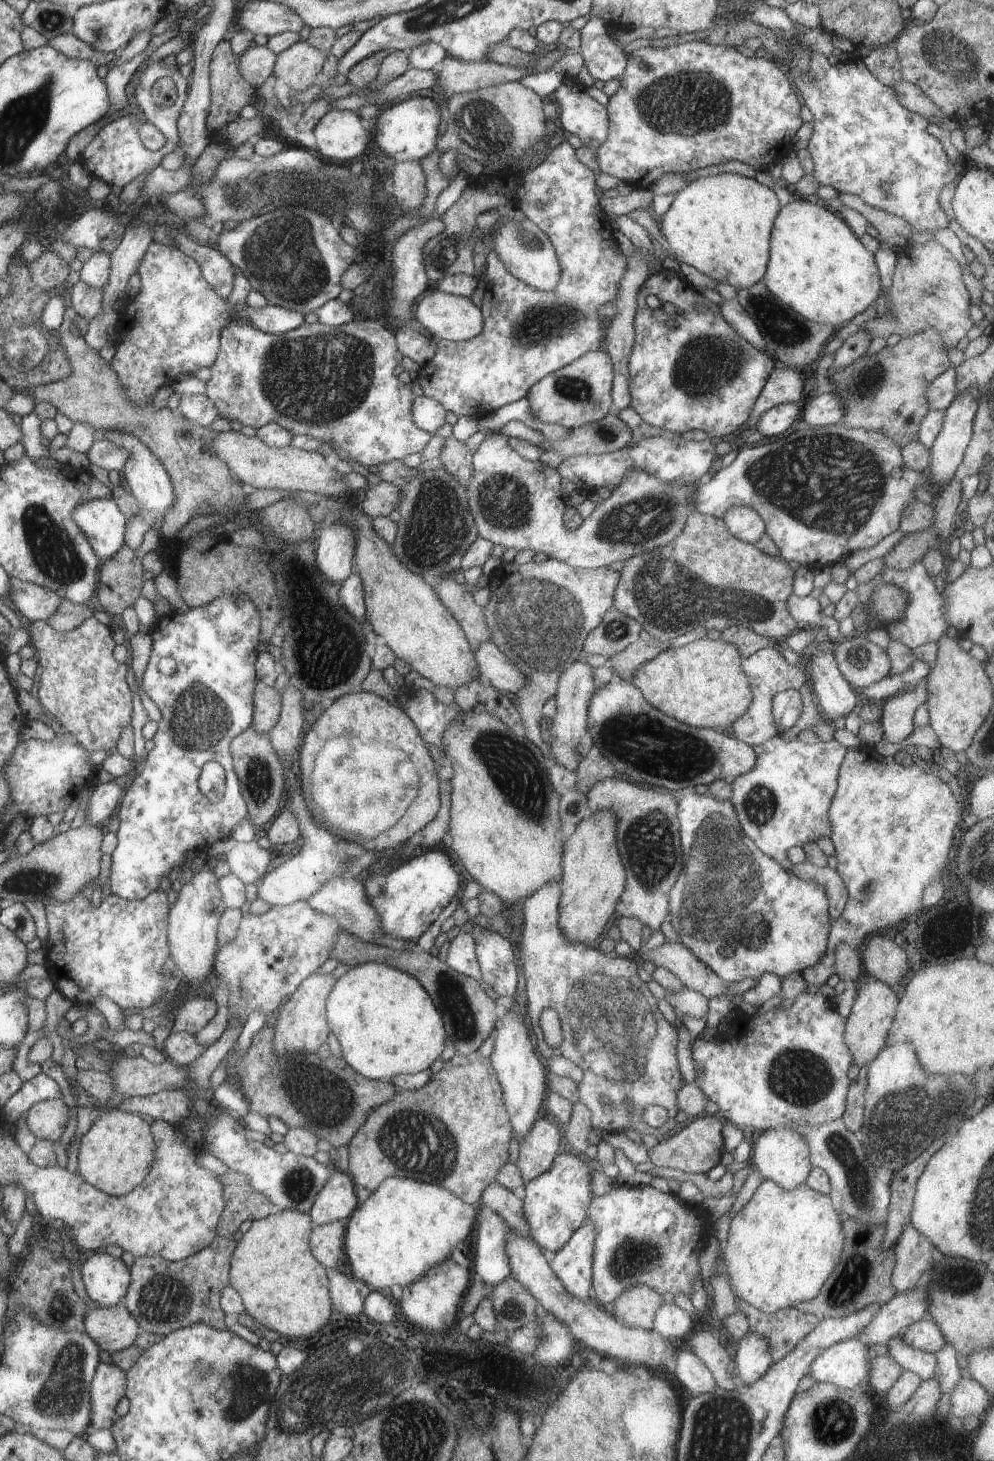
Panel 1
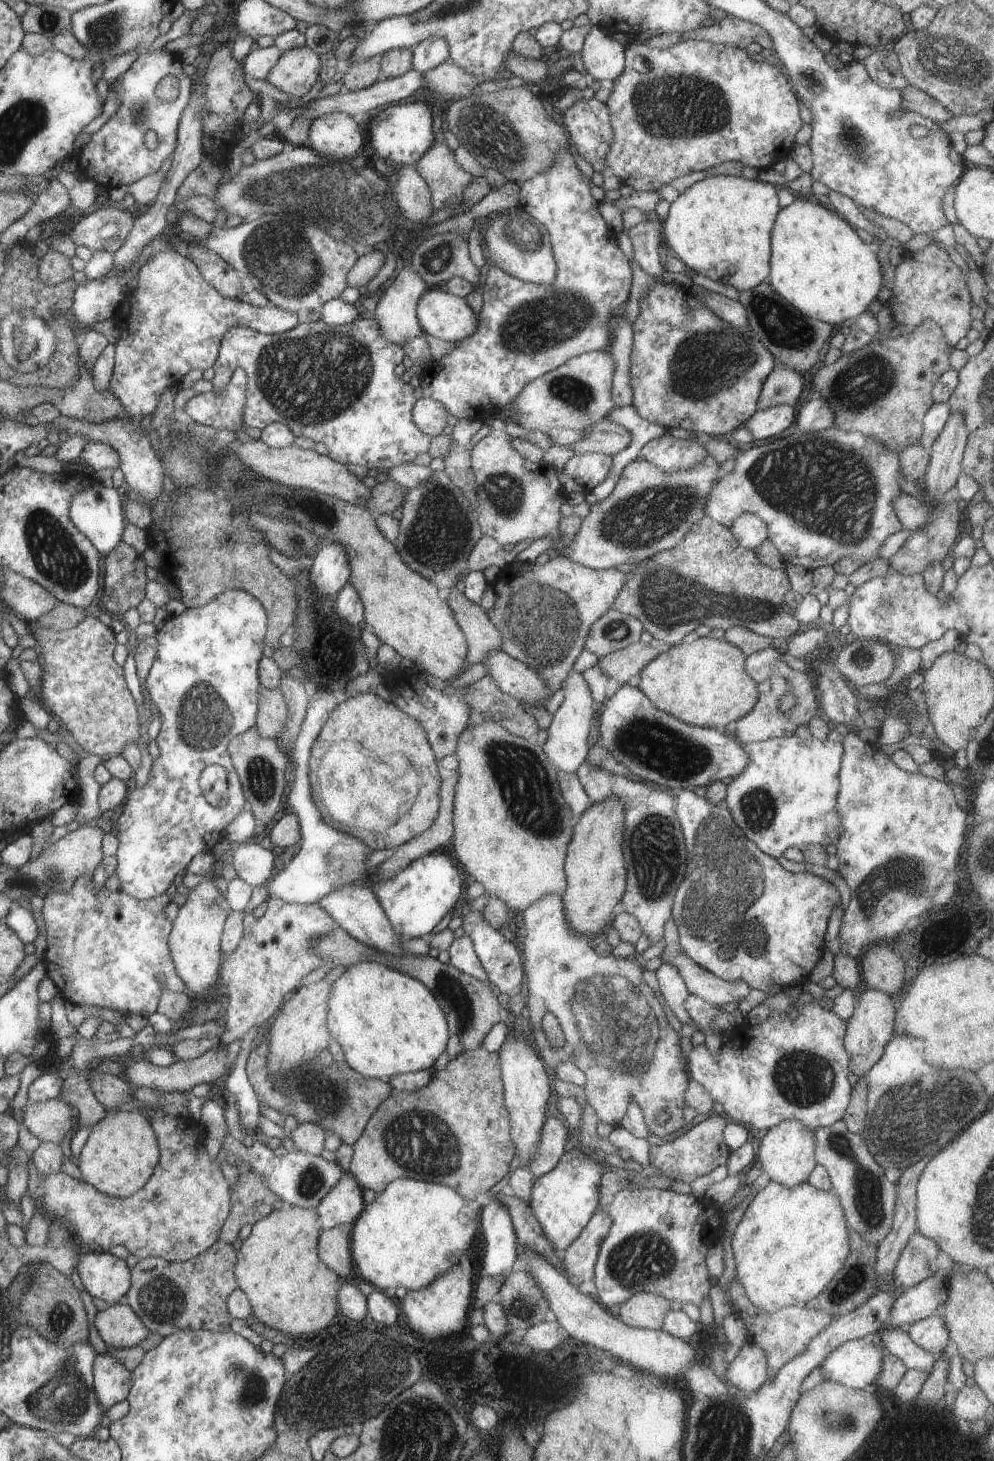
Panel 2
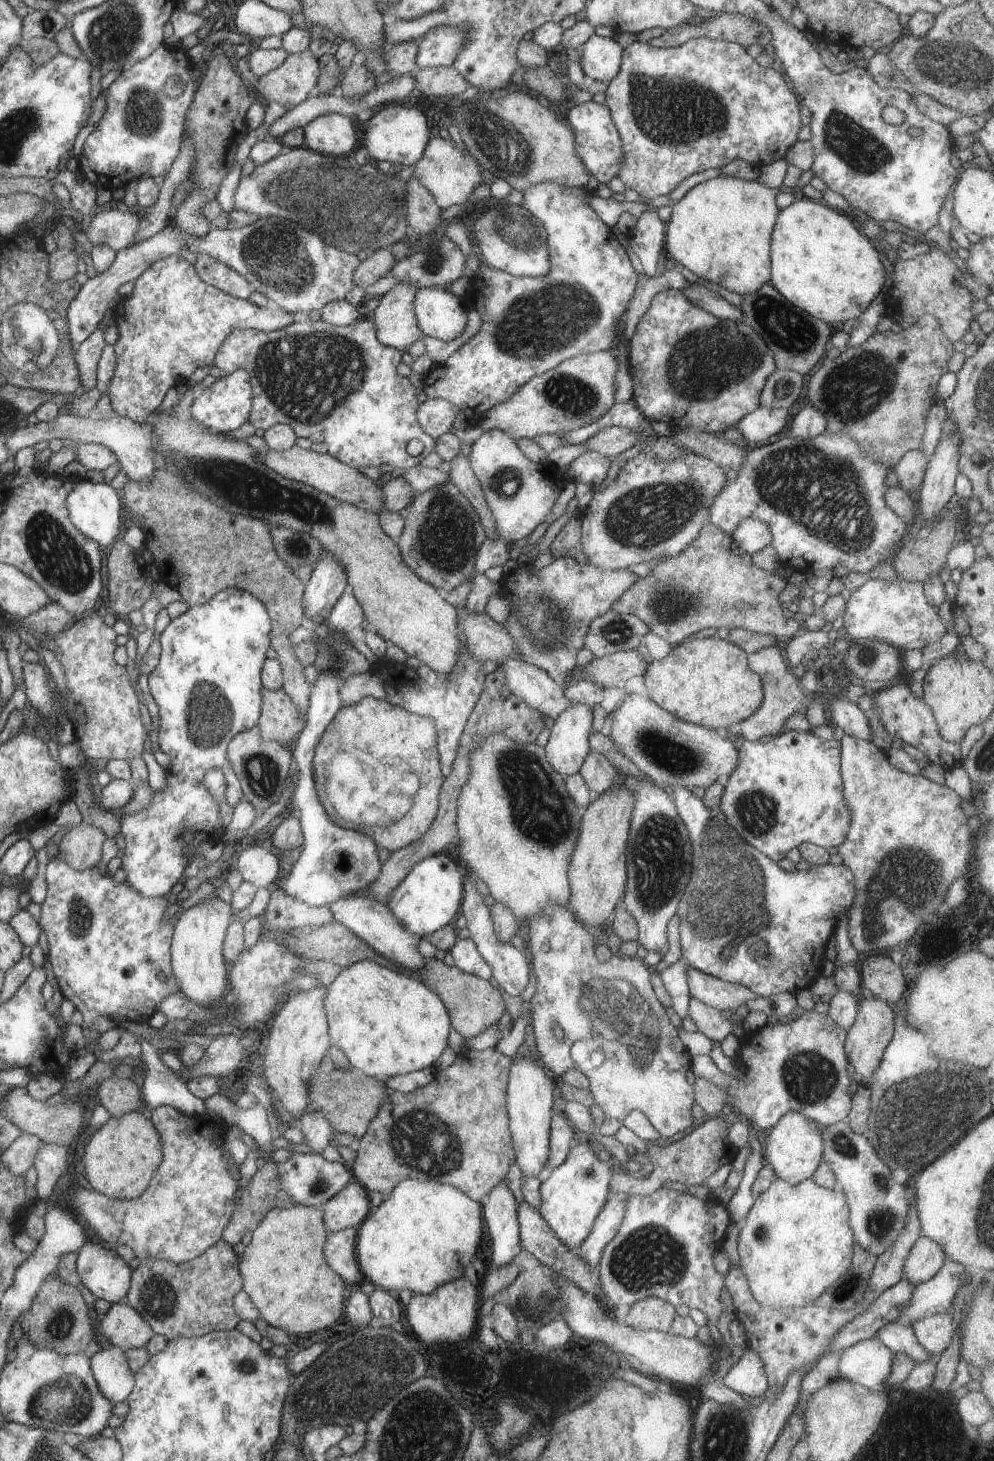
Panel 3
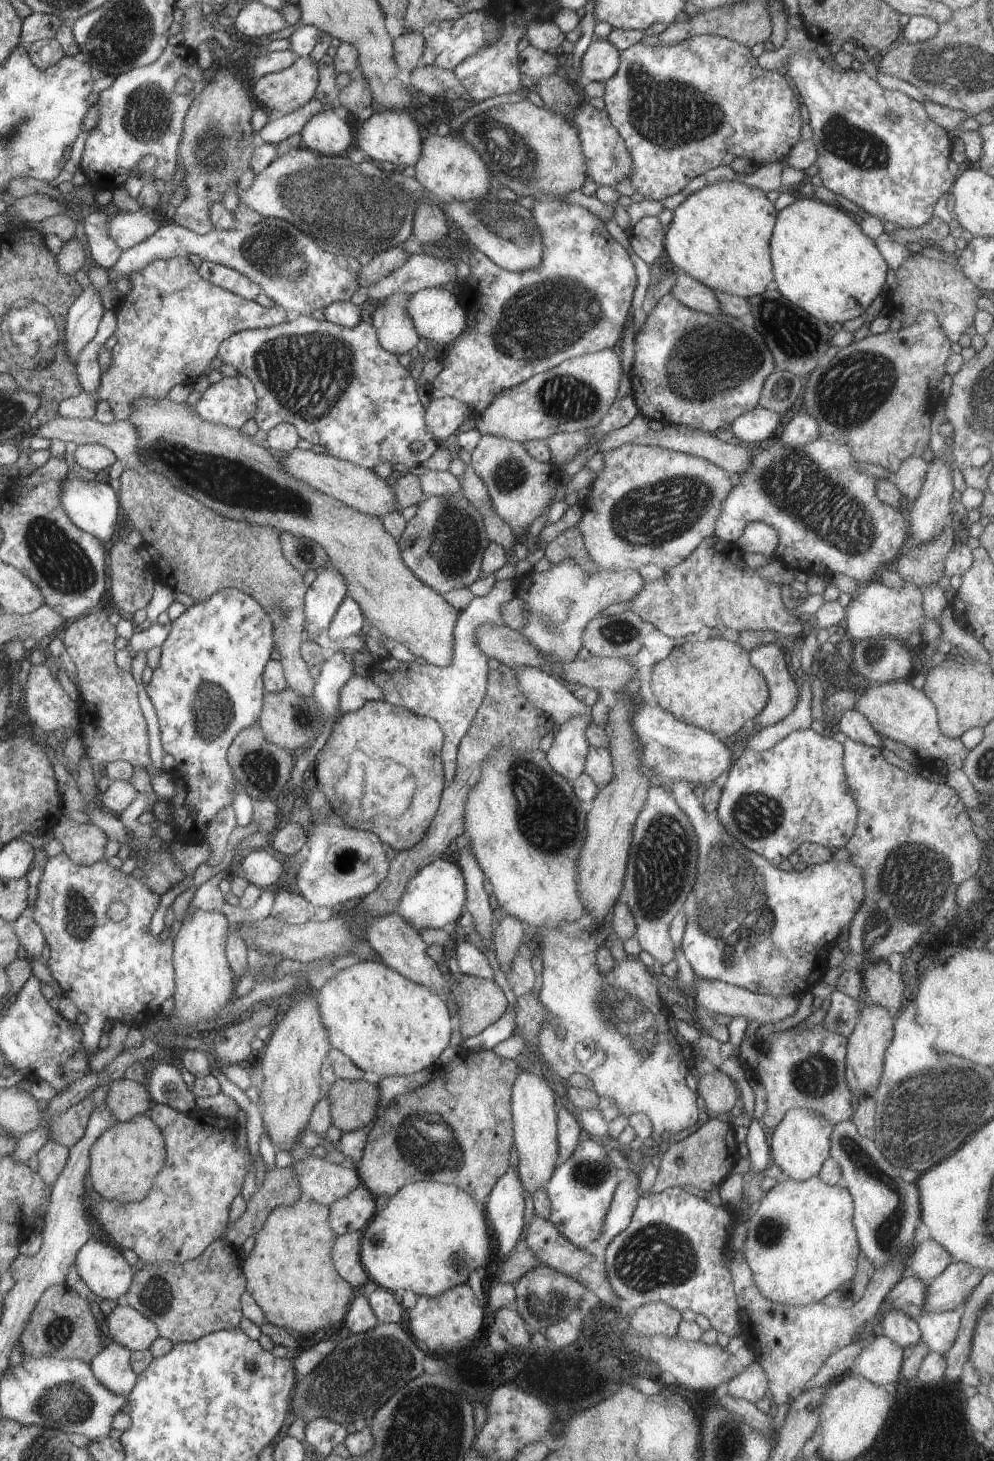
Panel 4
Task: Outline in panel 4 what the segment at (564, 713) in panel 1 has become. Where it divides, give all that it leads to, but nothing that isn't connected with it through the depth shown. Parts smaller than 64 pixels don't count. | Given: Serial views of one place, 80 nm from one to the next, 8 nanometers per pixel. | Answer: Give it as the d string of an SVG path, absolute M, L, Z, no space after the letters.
M574 717L565 722L554 735L551 749L545 752L552 770L571 783L585 772L585 758L590 746L585 730L590 721L590 717Z

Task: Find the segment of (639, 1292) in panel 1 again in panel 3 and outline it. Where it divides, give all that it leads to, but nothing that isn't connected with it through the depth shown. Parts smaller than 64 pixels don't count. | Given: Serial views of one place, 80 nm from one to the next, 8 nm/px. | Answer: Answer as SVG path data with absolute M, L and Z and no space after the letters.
M648 1297L630 1306L625 1324L643 1331L662 1331L668 1333L673 1320L678 1316L673 1304L658 1297Z

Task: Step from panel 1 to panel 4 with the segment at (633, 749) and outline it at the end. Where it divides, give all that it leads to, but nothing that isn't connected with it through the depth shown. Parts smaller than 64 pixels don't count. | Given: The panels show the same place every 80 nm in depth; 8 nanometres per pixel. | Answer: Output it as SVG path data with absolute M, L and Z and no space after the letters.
M643 702L632 715L631 725L643 744L642 764L662 772L665 781L683 780L708 787L731 769L733 748L728 741L713 732L676 720L669 712Z

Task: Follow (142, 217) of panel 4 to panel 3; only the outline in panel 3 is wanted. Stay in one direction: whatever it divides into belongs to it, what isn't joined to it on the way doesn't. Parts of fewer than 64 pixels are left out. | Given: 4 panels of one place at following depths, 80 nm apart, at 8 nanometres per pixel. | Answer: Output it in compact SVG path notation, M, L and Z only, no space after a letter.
M121 207L95 211L94 216L88 225L83 225L83 231L93 246L106 245L118 252L135 242L141 227L138 214Z

